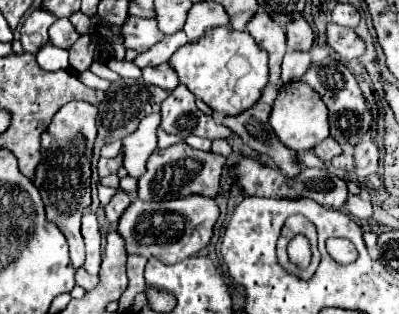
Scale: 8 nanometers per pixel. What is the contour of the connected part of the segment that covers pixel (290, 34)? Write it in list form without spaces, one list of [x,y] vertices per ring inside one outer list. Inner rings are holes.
[[[296,17],[286,25],[288,47],[294,51],[310,51],[314,43],[314,31],[304,17]]]

